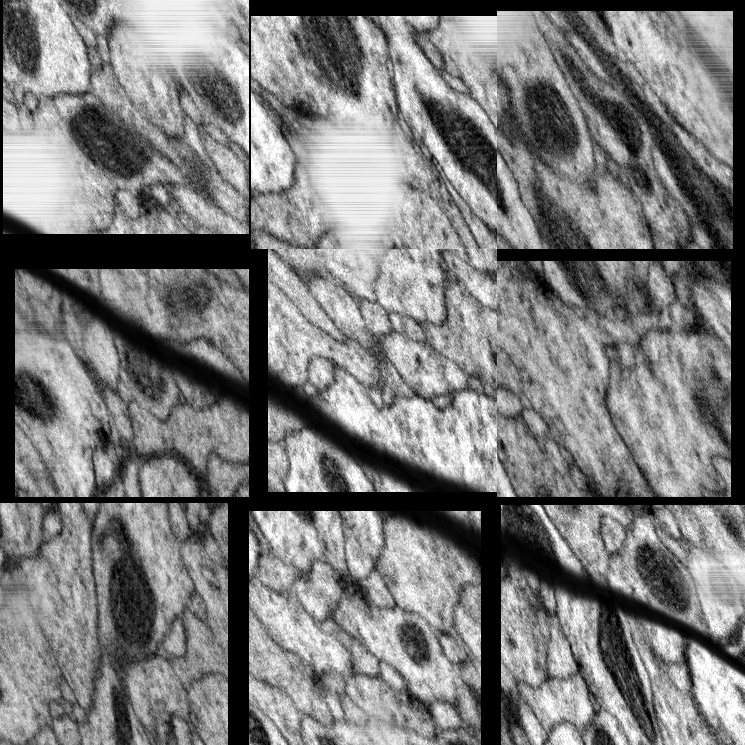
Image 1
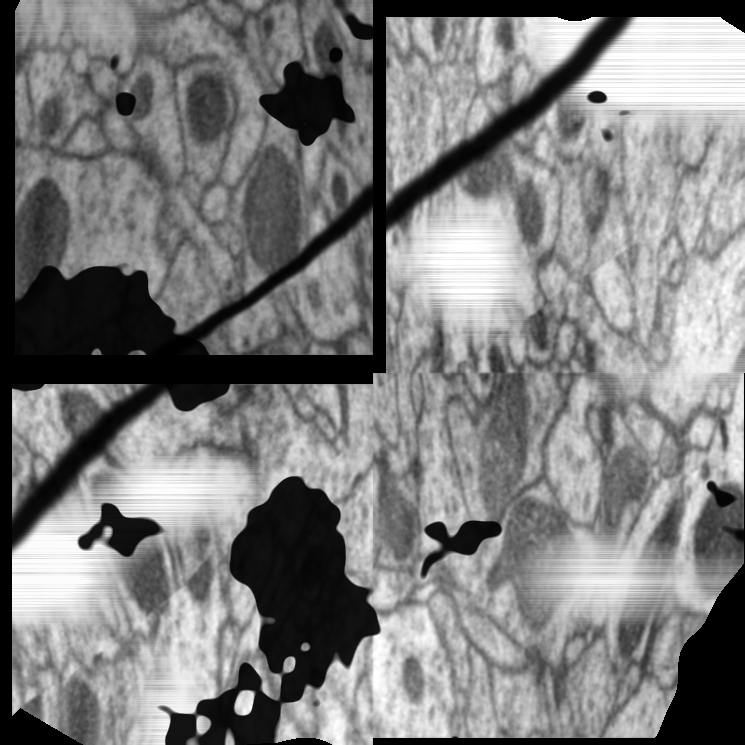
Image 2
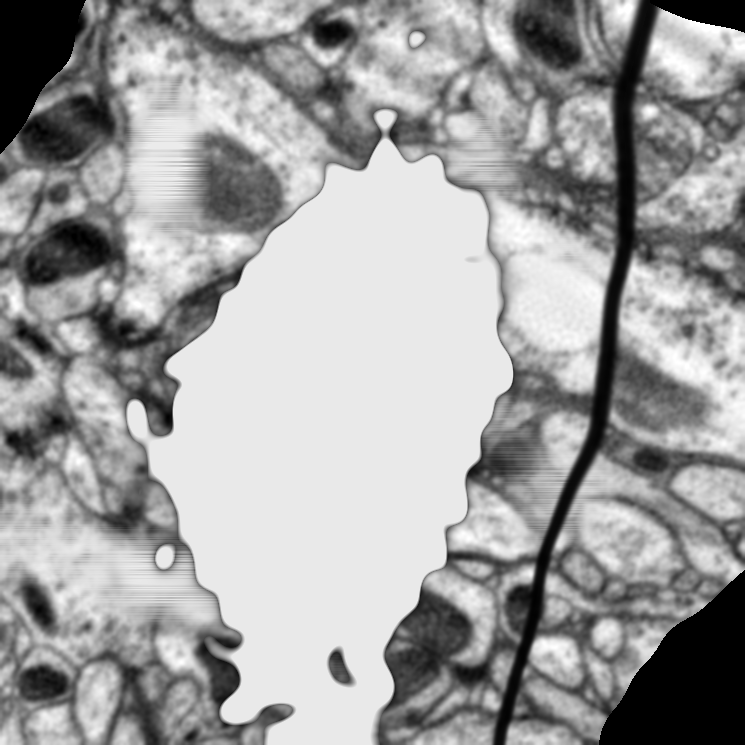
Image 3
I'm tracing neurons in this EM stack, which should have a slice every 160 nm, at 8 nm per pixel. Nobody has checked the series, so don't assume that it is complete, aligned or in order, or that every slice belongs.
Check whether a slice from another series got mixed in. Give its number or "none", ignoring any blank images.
3

